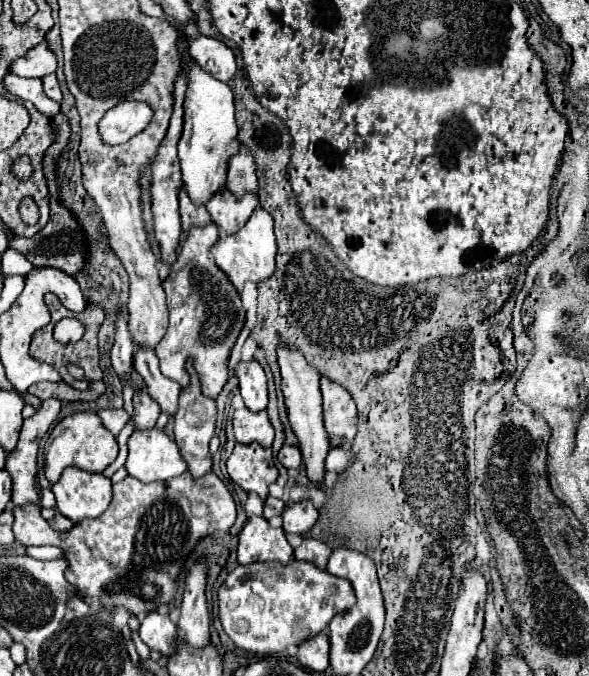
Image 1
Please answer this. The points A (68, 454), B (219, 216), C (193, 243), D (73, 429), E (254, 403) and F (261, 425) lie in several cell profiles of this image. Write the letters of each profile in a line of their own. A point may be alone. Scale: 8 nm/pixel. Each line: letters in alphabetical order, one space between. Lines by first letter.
A D
B
C
E
F

